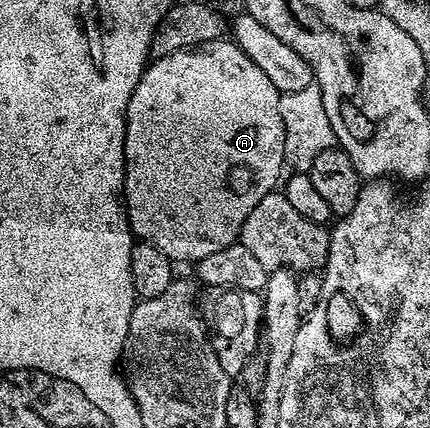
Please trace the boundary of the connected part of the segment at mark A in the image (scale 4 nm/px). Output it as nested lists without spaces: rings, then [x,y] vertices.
[[[223,38],[209,40],[198,44],[195,48],[181,48],[176,54],[168,54],[164,58],[147,63],[136,90],[132,90],[132,98],[126,107],[126,216],[130,220],[130,230],[139,241],[156,246],[156,250],[164,250],[170,261],[190,260],[197,262],[200,258],[212,254],[215,250],[224,250],[224,246],[235,243],[241,237],[242,224],[252,214],[252,206],[260,202],[269,192],[275,191],[283,179],[284,165],[284,122],[280,118],[280,98],[282,93],[272,86],[268,74],[240,50],[233,39]]]

